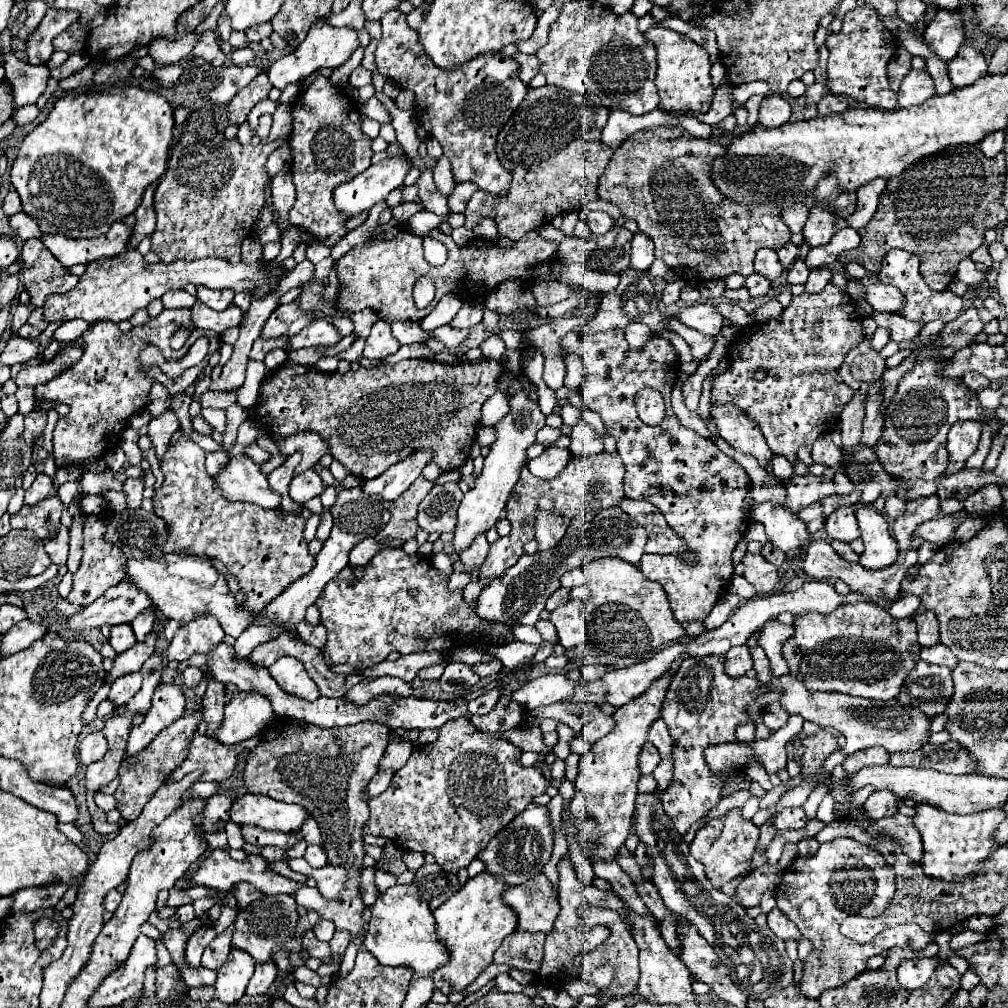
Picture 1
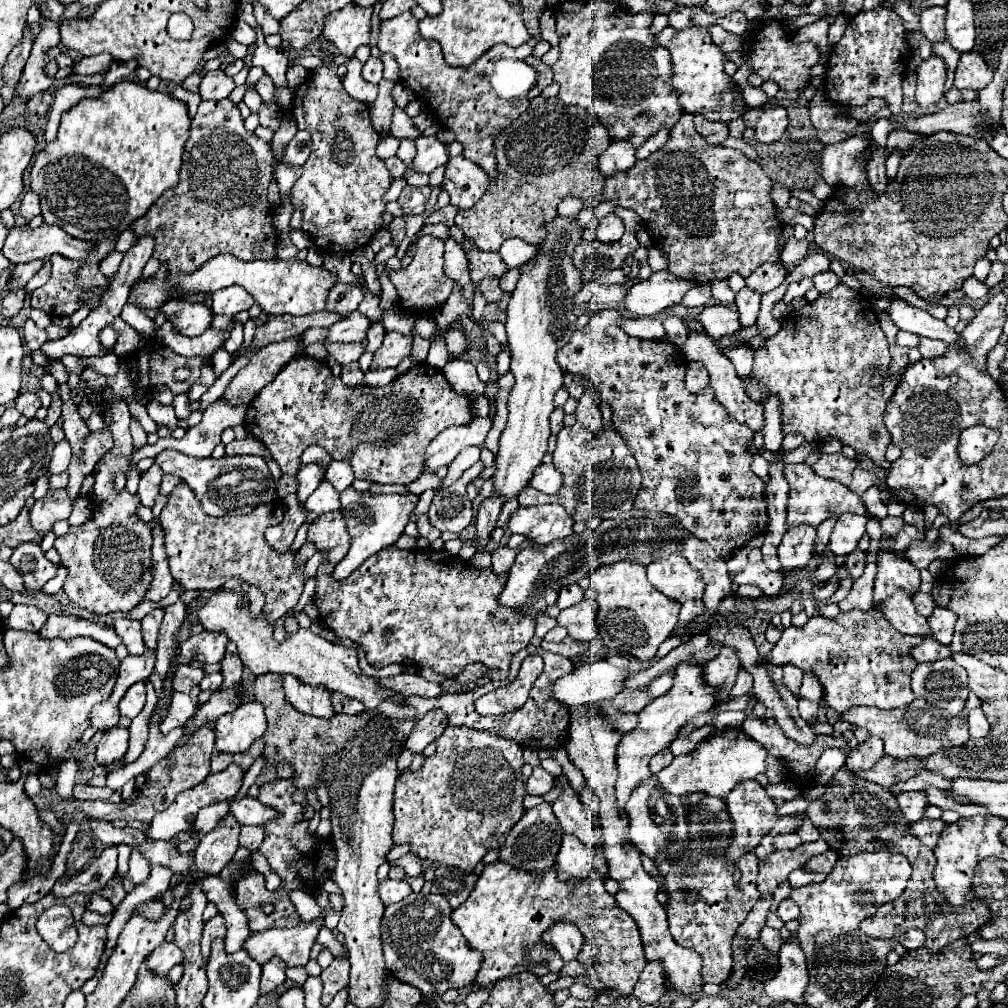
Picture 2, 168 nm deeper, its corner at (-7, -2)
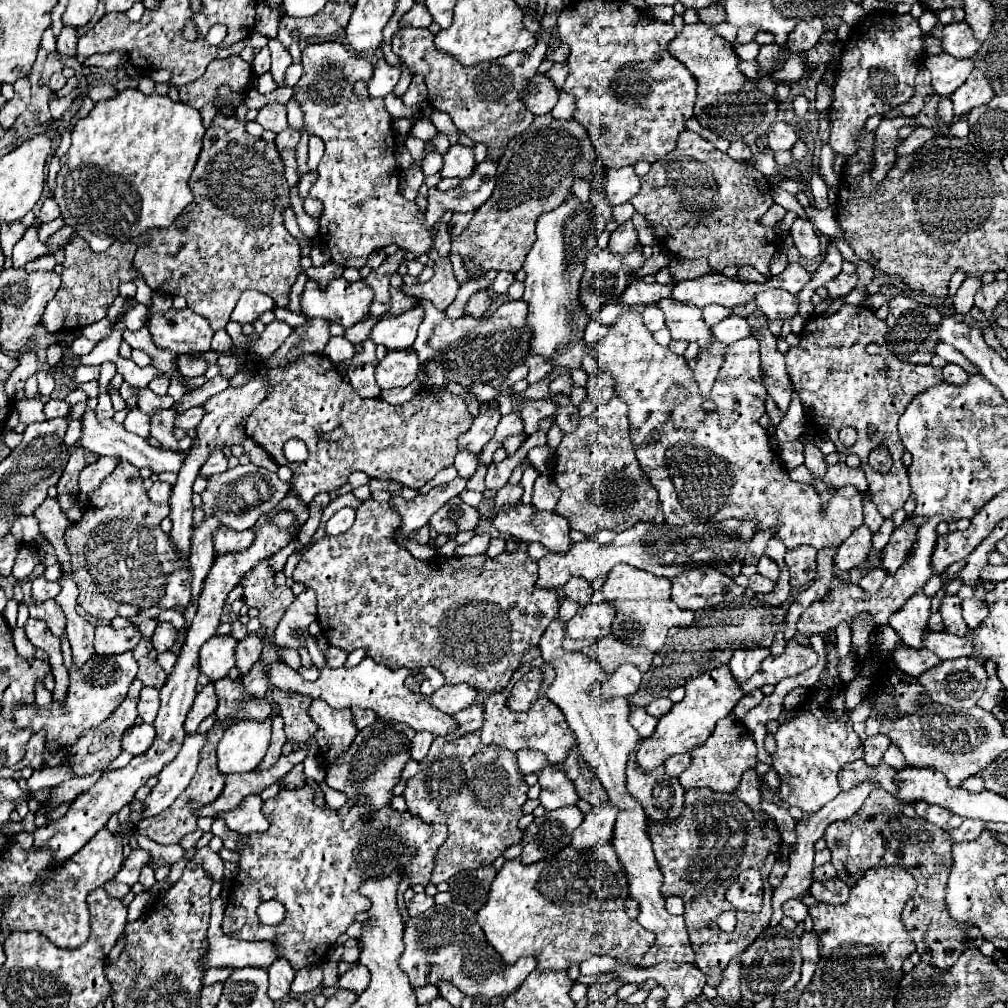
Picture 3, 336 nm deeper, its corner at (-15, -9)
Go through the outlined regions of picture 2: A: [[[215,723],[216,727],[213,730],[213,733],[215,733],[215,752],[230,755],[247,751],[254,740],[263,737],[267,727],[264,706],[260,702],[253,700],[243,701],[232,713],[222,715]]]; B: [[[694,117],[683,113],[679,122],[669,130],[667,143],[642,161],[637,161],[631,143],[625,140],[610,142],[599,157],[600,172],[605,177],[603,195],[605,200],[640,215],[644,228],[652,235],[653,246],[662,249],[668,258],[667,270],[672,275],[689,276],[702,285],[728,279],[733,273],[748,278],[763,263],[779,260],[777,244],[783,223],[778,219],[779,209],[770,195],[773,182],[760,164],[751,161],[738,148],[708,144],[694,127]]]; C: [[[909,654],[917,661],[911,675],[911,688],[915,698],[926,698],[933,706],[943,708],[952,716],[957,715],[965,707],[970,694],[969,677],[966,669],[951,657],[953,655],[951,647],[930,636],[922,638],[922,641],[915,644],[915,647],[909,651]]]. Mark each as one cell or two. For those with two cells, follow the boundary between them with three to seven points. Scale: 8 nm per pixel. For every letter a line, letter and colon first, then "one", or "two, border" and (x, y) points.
A: one
B: two, border (636, 160), (627, 170), (614, 173), (605, 178)
C: two, border (950, 657), (947, 656), (931, 662), (917, 663)

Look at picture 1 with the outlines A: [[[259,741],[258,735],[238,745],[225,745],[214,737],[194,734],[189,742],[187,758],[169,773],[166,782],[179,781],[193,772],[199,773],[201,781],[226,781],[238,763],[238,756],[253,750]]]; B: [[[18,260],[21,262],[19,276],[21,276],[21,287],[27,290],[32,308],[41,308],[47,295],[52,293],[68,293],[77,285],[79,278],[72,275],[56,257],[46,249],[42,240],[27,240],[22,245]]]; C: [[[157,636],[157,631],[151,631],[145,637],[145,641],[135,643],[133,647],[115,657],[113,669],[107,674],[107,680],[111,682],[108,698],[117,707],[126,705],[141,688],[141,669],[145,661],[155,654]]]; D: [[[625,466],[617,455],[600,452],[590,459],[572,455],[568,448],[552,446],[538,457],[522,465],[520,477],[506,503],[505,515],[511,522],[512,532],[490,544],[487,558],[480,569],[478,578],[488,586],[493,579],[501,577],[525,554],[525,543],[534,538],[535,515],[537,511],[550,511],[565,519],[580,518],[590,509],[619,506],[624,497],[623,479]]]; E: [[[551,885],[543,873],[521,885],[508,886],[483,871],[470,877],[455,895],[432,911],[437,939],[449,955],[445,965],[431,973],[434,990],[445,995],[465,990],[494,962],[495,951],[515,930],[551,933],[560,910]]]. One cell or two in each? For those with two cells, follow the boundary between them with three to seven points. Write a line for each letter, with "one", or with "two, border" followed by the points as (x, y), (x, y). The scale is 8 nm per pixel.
A: one
B: one
C: two, border (140, 672), (138, 670), (126, 672), (117, 676), (111, 682)
D: two, border (572, 455), (558, 473), (550, 478), (536, 476), (528, 469), (528, 464)
E: two, border (508, 888), (501, 892), (501, 900), (513, 912), (516, 920), (516, 929)

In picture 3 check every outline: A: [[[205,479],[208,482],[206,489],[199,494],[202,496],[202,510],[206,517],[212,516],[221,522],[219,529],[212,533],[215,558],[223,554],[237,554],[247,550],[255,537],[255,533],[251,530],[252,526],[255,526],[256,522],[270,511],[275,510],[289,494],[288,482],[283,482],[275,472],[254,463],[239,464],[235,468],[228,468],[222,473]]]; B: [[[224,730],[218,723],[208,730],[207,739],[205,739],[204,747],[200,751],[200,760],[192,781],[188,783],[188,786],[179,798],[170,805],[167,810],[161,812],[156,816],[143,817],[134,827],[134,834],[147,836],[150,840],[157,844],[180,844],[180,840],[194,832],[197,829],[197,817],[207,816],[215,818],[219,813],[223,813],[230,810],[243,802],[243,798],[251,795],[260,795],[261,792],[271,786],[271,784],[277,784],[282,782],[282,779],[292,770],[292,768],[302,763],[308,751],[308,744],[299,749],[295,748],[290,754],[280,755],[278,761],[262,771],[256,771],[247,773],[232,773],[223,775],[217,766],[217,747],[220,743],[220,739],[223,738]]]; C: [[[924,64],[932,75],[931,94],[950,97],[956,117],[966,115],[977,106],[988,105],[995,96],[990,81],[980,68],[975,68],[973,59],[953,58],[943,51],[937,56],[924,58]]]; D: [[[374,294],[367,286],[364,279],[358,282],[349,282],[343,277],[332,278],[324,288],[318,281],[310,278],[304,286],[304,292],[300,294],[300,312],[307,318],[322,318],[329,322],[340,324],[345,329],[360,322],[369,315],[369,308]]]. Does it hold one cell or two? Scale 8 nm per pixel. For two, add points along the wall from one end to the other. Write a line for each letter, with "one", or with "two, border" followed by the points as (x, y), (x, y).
A: two, border (221, 525), (236, 530), (250, 529)
B: two, border (225, 775), (221, 792), (213, 801), (203, 805), (196, 812), (196, 817)
C: two, border (974, 66), (966, 79), (950, 96)
D: one

